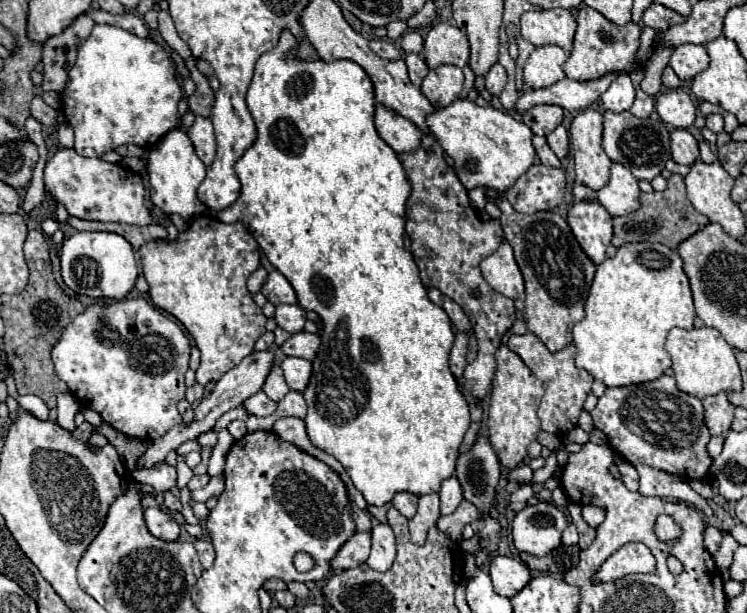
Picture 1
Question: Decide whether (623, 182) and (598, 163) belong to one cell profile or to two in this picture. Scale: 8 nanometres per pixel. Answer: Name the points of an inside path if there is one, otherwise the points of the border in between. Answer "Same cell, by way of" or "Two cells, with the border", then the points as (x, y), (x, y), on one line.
Two cells, with the border (597, 192), (600, 189), (602, 189), (602, 187), (604, 187), (606, 183), (608, 183), (610, 178), (610, 167), (612, 166), (613, 162)

